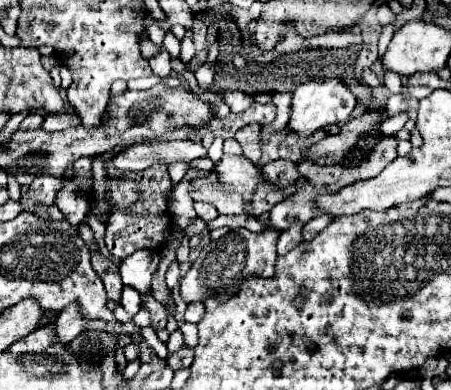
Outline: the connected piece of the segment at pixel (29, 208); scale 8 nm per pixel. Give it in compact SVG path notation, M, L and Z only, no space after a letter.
M47 173L37 176L29 186L29 190L19 200L21 210L35 214L35 208L38 204L45 206L45 208L54 206L56 194L65 184L64 178L57 179Z

